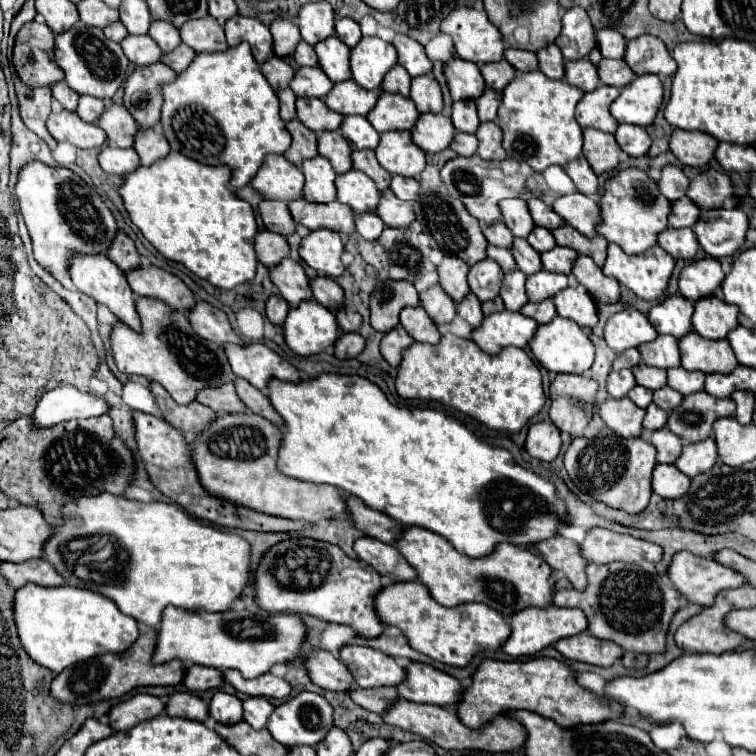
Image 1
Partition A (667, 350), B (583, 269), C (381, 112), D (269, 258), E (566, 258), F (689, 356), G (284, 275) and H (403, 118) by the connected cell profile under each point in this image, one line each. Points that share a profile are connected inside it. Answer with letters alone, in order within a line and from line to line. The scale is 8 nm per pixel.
A
B
C H
D
E
F
G

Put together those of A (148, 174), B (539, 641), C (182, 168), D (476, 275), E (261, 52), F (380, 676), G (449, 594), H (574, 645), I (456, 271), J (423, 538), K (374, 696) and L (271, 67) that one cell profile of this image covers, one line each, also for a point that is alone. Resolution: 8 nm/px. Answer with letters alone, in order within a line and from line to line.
A C
B
D
E
F
G J
H
I
K
L

